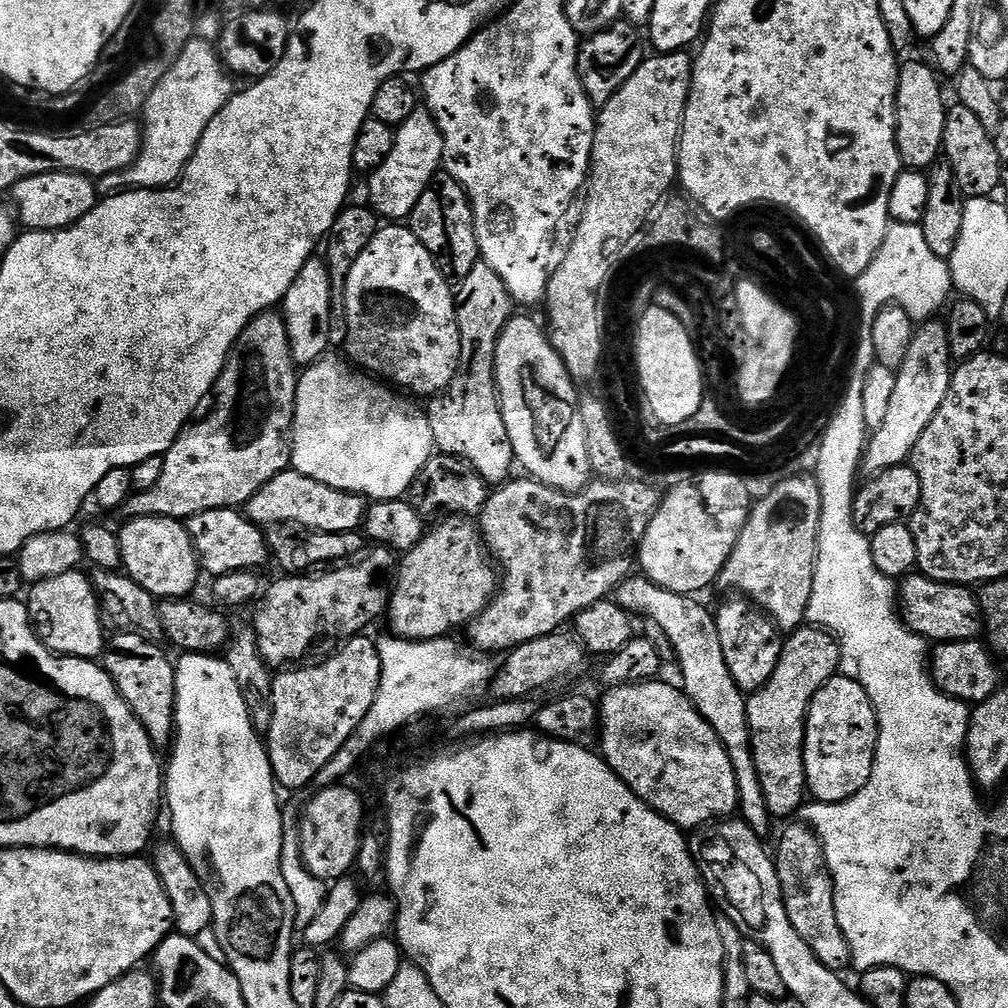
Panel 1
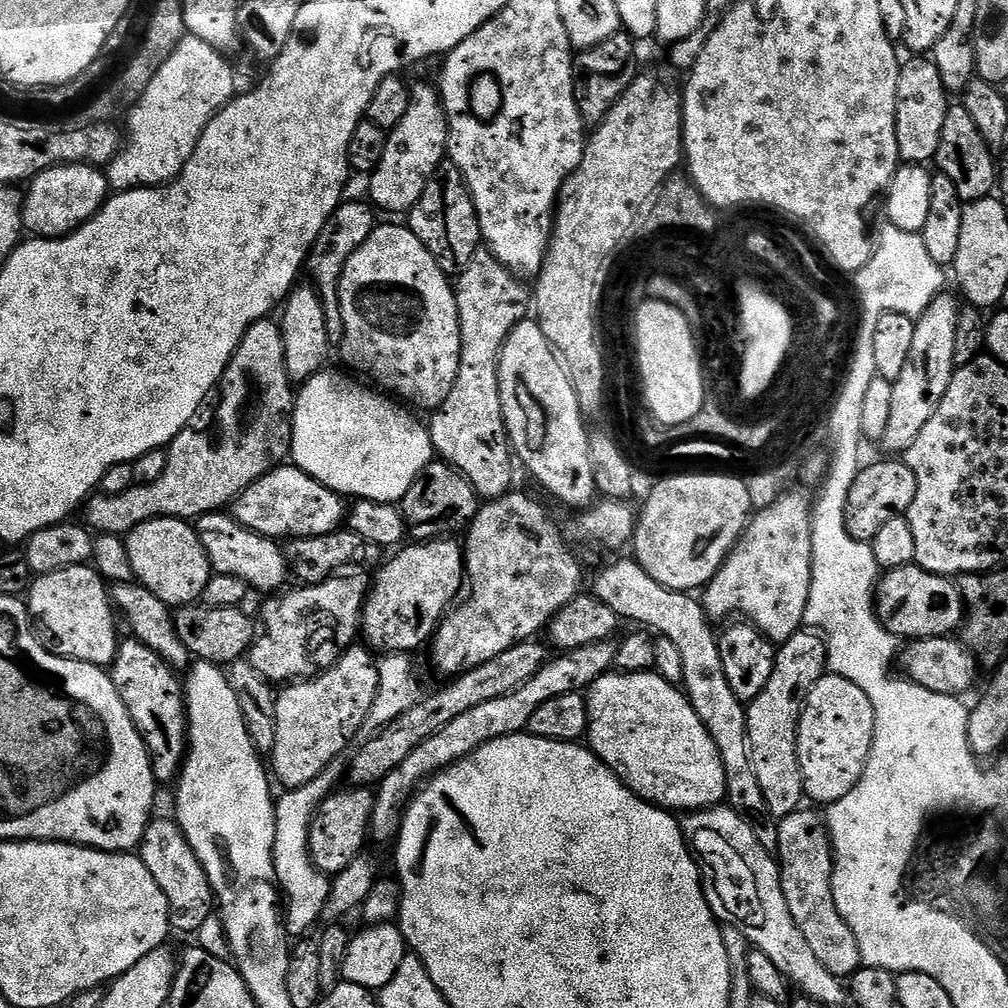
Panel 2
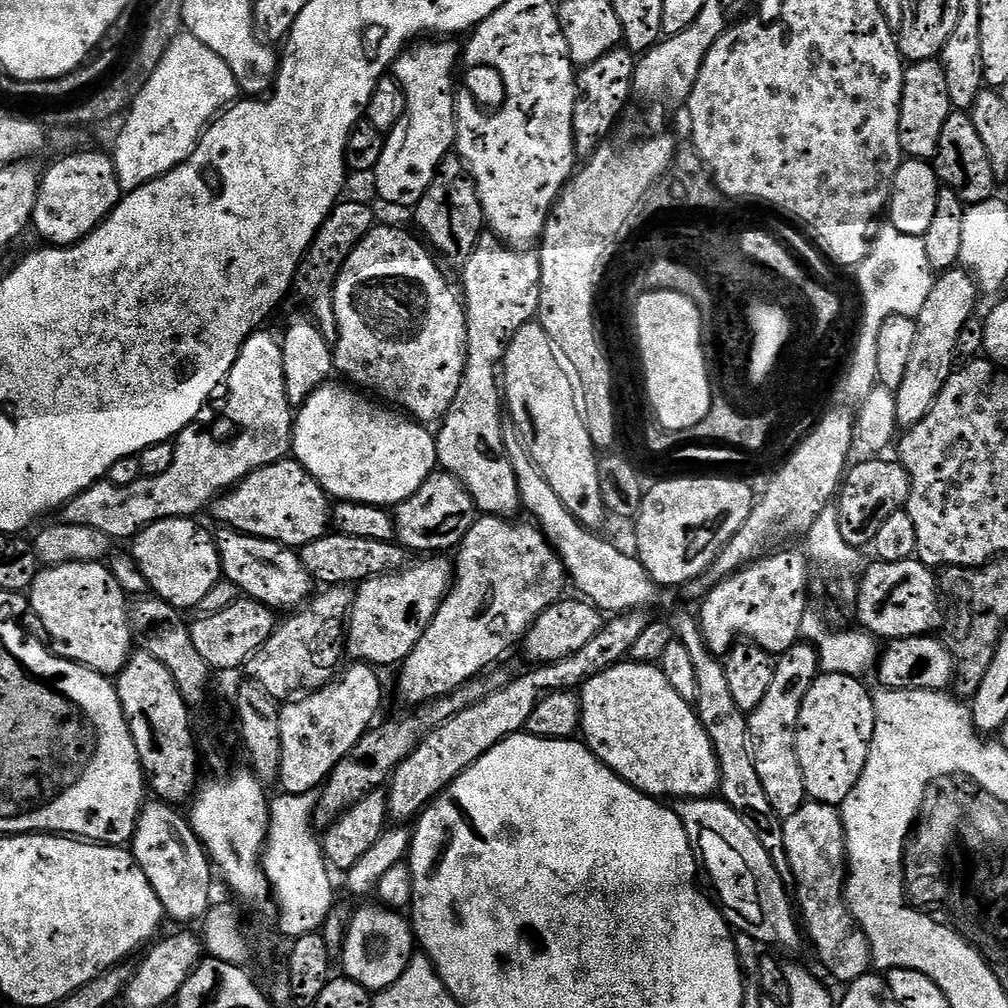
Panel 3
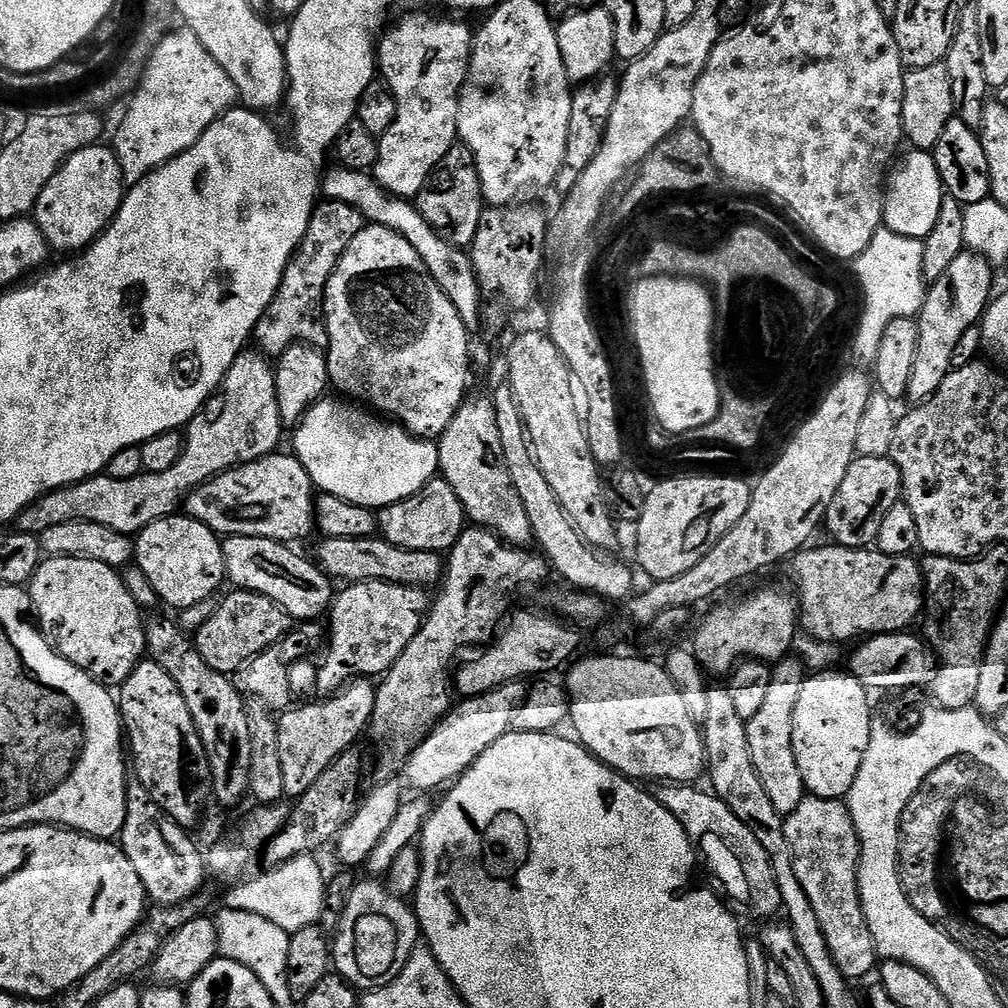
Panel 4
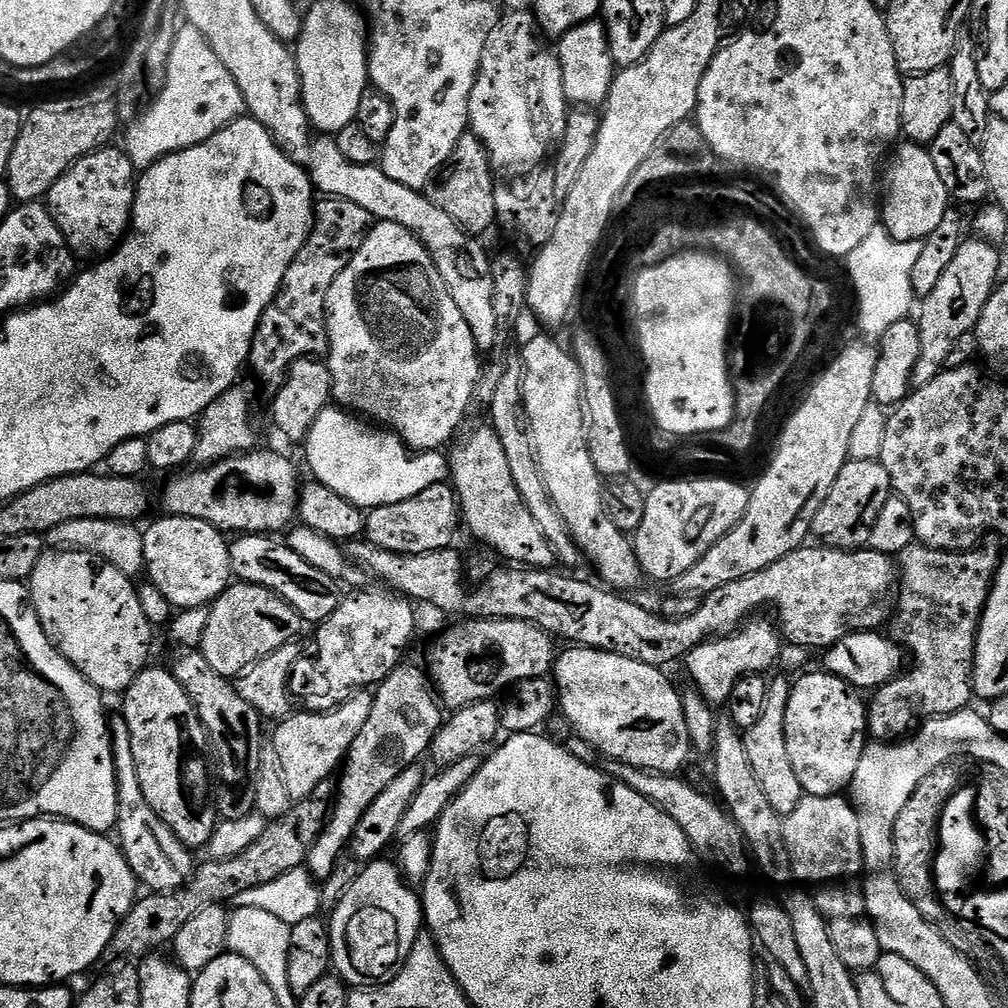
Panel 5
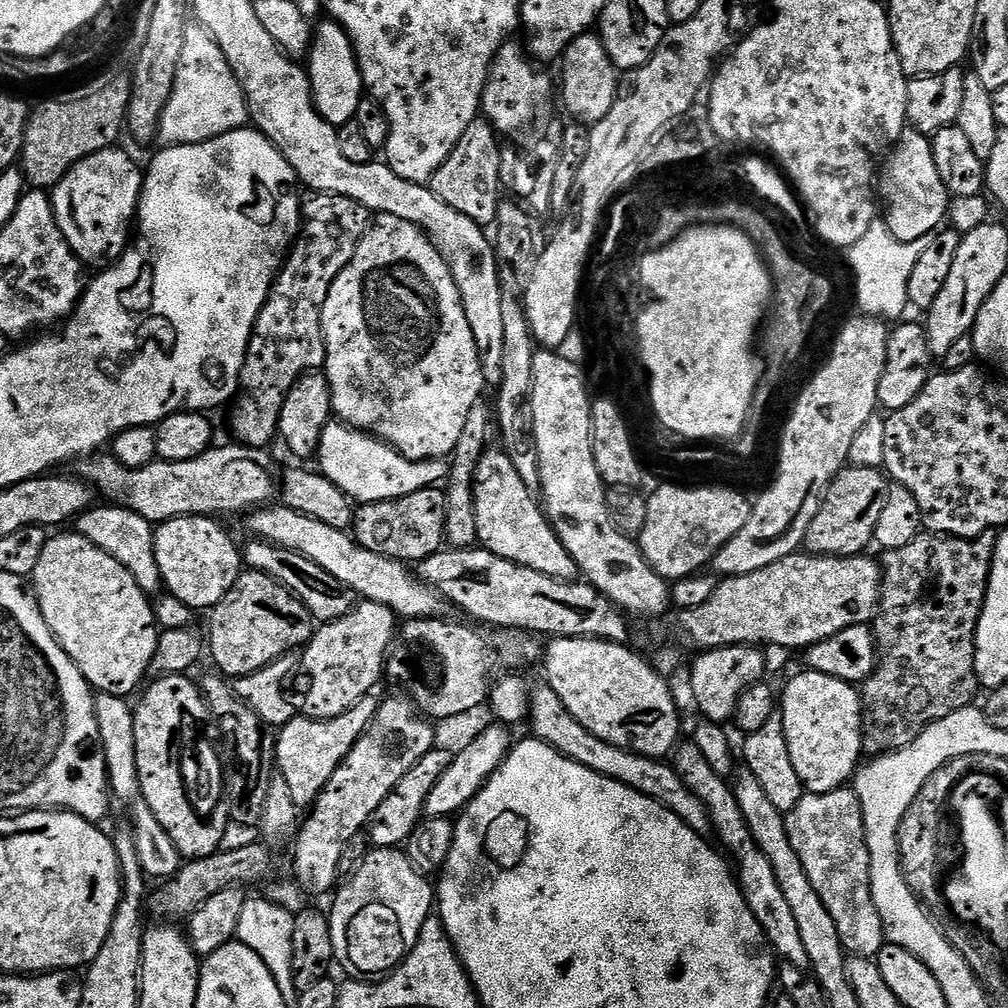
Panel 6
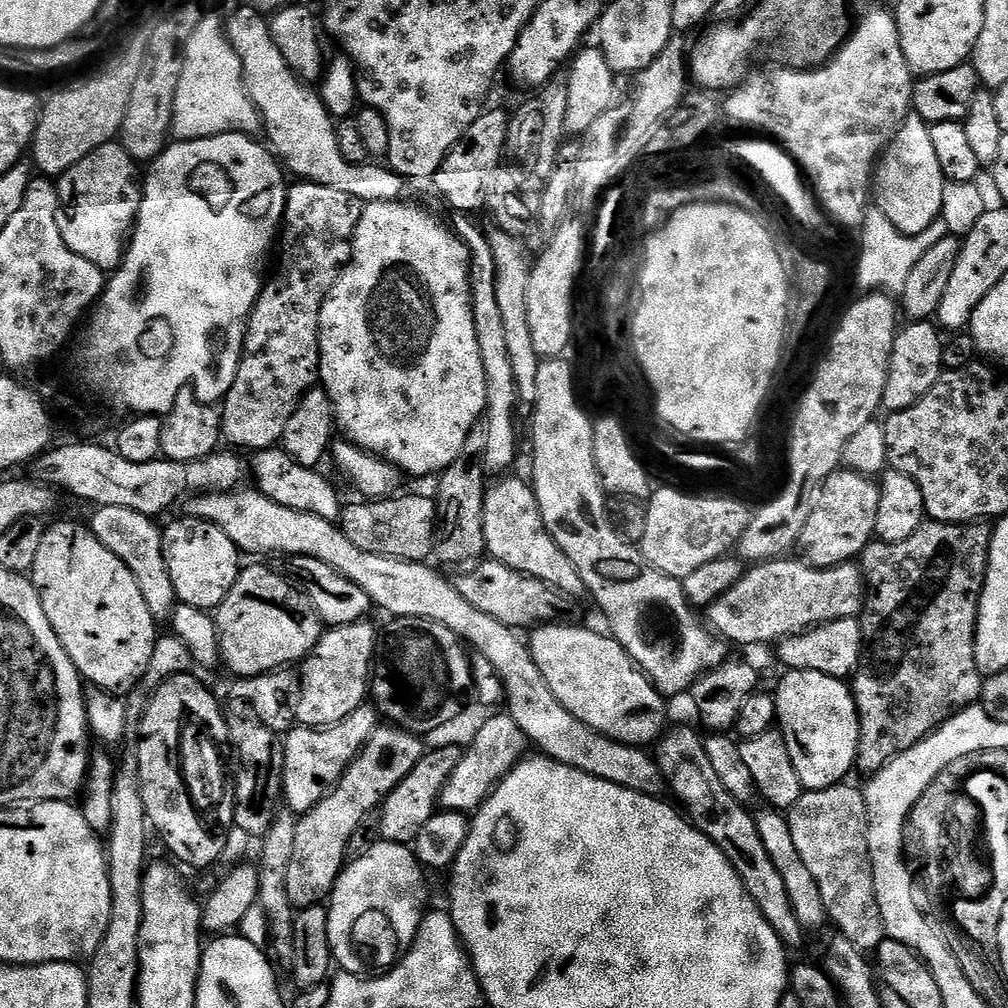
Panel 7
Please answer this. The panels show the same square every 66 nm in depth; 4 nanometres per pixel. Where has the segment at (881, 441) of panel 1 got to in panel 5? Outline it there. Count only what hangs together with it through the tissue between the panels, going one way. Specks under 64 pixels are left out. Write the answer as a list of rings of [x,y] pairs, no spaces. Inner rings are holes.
[[[979,238],[965,239],[964,245],[954,254],[954,262],[942,274],[938,286],[923,297],[918,308],[918,323],[922,338],[922,354],[918,366],[914,366],[913,385],[919,386],[933,380],[939,372],[945,371],[944,363],[957,345],[958,338],[975,329],[980,321],[986,302],[996,289],[1000,272],[1000,252],[995,243]],[[997,275],[997,276],[996,276]],[[920,312],[920,316],[919,316]]]

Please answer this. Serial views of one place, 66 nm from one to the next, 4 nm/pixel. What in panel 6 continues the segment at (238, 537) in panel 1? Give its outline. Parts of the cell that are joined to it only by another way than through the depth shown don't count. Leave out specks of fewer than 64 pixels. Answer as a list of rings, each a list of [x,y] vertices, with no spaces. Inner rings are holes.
[[[252,542],[242,552],[242,560],[249,569],[257,572],[265,572],[270,578],[274,578],[281,586],[291,590],[302,603],[308,607],[313,621],[327,622],[342,618],[351,612],[358,603],[358,597],[354,590],[342,586],[338,578],[326,574],[322,566],[314,566],[310,558],[302,558],[302,554],[294,554],[285,548],[278,548],[275,544],[267,542]]]

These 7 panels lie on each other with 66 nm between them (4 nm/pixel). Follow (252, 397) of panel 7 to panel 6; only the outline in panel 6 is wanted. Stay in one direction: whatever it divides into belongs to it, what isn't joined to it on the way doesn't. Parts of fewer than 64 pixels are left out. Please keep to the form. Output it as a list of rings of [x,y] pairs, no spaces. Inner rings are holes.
[[[312,194],[303,201],[302,219],[300,221],[300,234],[296,237],[281,269],[276,273],[276,281],[272,283],[272,289],[268,291],[266,302],[262,306],[262,310],[256,319],[256,325],[252,327],[252,341],[248,343],[248,353],[244,359],[244,365],[240,371],[240,387],[238,395],[235,397],[234,405],[236,409],[232,412],[232,432],[235,443],[243,444],[246,448],[262,448],[267,449],[268,443],[273,439],[277,439],[280,430],[280,415],[282,414],[282,402],[286,402],[286,396],[290,394],[290,390],[295,386],[301,376],[323,369],[324,359],[326,358],[326,346],[324,345],[324,331],[320,325],[322,318],[322,306],[326,302],[326,294],[330,294],[330,286],[334,282],[334,278],[338,278],[338,274],[342,274],[342,270],[351,262],[356,253],[356,248],[360,245],[360,239],[364,237],[364,233],[370,227],[370,213],[366,206],[362,206],[358,202],[354,202],[354,198],[346,198],[345,196],[326,196],[323,194]]]

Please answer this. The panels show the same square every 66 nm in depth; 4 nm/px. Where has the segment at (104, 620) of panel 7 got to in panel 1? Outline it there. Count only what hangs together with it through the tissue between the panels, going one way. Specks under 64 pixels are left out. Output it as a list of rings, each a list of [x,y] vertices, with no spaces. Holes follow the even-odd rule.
[[[77,570],[58,574],[58,578],[46,578],[46,582],[31,585],[29,592],[32,593],[26,597],[28,616],[49,652],[58,656],[77,656],[80,660],[96,660],[106,643],[104,628],[100,625],[101,601],[91,579],[82,573]]]

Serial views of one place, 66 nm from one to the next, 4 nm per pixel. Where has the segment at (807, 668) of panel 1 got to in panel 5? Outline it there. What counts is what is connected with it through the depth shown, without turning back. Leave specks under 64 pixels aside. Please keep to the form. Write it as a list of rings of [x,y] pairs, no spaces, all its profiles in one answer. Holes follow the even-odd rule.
[[[773,679],[768,685],[766,710],[762,710],[762,718],[758,718],[756,725],[743,733],[746,755],[754,769],[754,778],[758,778],[770,806],[774,806],[782,818],[794,814],[798,802],[802,802],[806,794],[802,790],[802,782],[798,782],[798,774],[794,774],[790,754],[786,751],[786,702],[791,693],[792,684],[789,681]]]

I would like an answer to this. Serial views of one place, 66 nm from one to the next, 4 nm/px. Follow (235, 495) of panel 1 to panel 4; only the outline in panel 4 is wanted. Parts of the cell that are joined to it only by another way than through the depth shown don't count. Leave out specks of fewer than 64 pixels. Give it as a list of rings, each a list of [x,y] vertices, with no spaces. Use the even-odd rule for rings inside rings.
[[[245,350],[230,366],[222,385],[224,409],[209,424],[193,422],[187,425],[184,453],[170,470],[162,474],[144,472],[134,478],[110,478],[107,474],[91,476],[69,488],[59,488],[38,498],[14,524],[19,531],[39,537],[41,532],[66,522],[98,522],[122,534],[138,534],[150,522],[173,515],[188,499],[188,495],[208,480],[229,472],[240,464],[249,464],[263,456],[270,456],[281,447],[280,435],[286,426],[278,410],[276,370],[273,361],[259,350]]]

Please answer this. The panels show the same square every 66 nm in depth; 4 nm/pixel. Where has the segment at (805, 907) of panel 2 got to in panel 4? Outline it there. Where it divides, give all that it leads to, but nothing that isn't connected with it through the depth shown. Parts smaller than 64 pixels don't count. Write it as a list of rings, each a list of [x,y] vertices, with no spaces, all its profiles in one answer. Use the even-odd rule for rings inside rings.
[[[805,795],[794,814],[784,817],[786,842],[790,842],[790,854],[794,858],[794,874],[806,890],[806,898],[814,906],[820,919],[822,934],[826,934],[826,946],[850,982],[877,971],[878,957],[874,946],[874,934],[863,918],[856,920],[828,920],[828,916],[844,916],[848,907],[860,902],[860,835],[856,833],[850,810],[844,800],[827,800]]]

